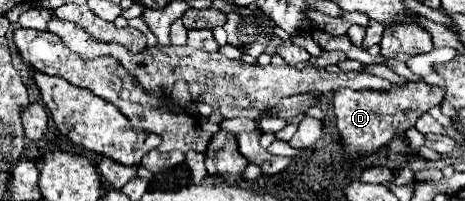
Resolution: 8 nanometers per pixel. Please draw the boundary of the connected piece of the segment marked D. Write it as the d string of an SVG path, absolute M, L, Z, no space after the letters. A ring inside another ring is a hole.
M407 80L405 84L393 84L389 90L351 90L339 88L333 98L337 128L345 142L345 154L367 154L375 152L397 134L403 134L407 128L415 126L429 108L437 104L437 86L425 82Z

